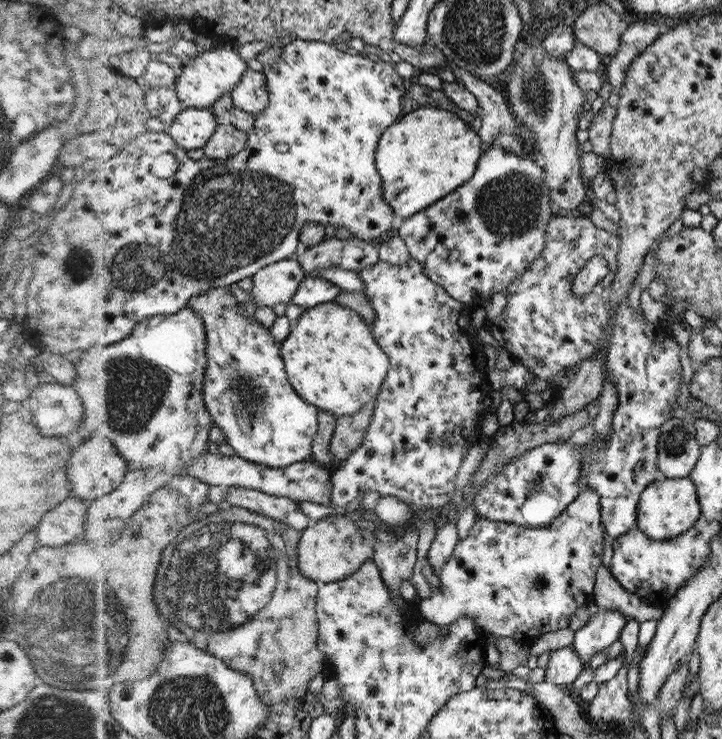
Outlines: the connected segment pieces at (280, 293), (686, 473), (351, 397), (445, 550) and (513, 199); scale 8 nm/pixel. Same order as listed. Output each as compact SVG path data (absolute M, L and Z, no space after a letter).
M298 258L275 262L260 270L254 277L250 301L241 304L245 313L256 319L256 306L264 305L274 308L277 304L290 304L300 290L302 281L309 276Z
M671 418L663 424L658 446L658 467L666 478L690 477L702 453L695 436L694 422Z
M332 301L308 309L283 341L283 356L295 389L320 410L338 417L374 403L389 369L389 359L371 333L370 324L355 310Z
M456 517L446 520L438 526L435 539L427 554L430 567L434 575L438 576L444 563L452 556L455 546L458 544L458 533L456 529Z
M494 145L492 150L484 152L484 157L480 158L478 168L475 170L474 176L470 181L460 185L454 192L447 194L446 197L436 201L435 204L427 206L426 209L420 210L419 213L406 219L404 223L396 230L402 237L402 240L406 243L410 256L417 260L424 269L426 274L432 274L432 278L436 278L436 282L440 282L440 286L444 286L444 290L448 290L448 294L452 298L459 299L464 304L471 305L472 302L480 300L480 298L489 299L495 292L503 292L505 288L508 288L514 281L517 280L533 264L536 258L540 257L540 254L547 246L547 227L548 222L552 219L552 204L550 204L551 190L545 181L545 170L542 166L536 163L536 159L517 156L515 153L505 151L501 146Z

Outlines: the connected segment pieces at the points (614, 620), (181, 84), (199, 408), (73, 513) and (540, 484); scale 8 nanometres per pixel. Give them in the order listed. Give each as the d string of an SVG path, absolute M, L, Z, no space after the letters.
M599 609L596 614L590 617L590 620L588 620L588 623L583 628L575 632L571 646L584 664L593 663L595 657L601 658L606 648L619 641L620 632L626 626L626 622L628 622L628 618L619 612L619 610Z
M228 42L220 49L210 50L195 59L185 62L180 72L176 88L187 109L213 109L226 95L234 94L244 77L247 76L248 61L244 60L236 49L241 43Z
M188 306L188 308L181 310L178 314L159 314L158 316L144 319L135 327L135 332L123 341L108 346L92 346L75 356L74 362L77 376L72 385L77 390L83 404L83 421L79 426L76 441L92 437L111 438L112 442L119 447L121 453L127 458L129 470L152 466L172 475L189 474L189 468L193 465L193 462L198 457L209 453L210 432L212 432L214 426L217 426L215 418L207 407L207 402L205 402L205 374L207 373L206 370L208 370L208 337L208 329L201 314L198 314L193 308Z
M70 496L49 510L41 518L37 530L37 542L41 546L59 547L84 538L87 513L86 502Z
M566 439L547 443L530 449L512 462L505 464L486 486L481 486L475 495L477 516L491 521L514 523L523 527L545 527L558 518L568 505L579 496L582 487L577 482L580 476L580 445L569 444Z

